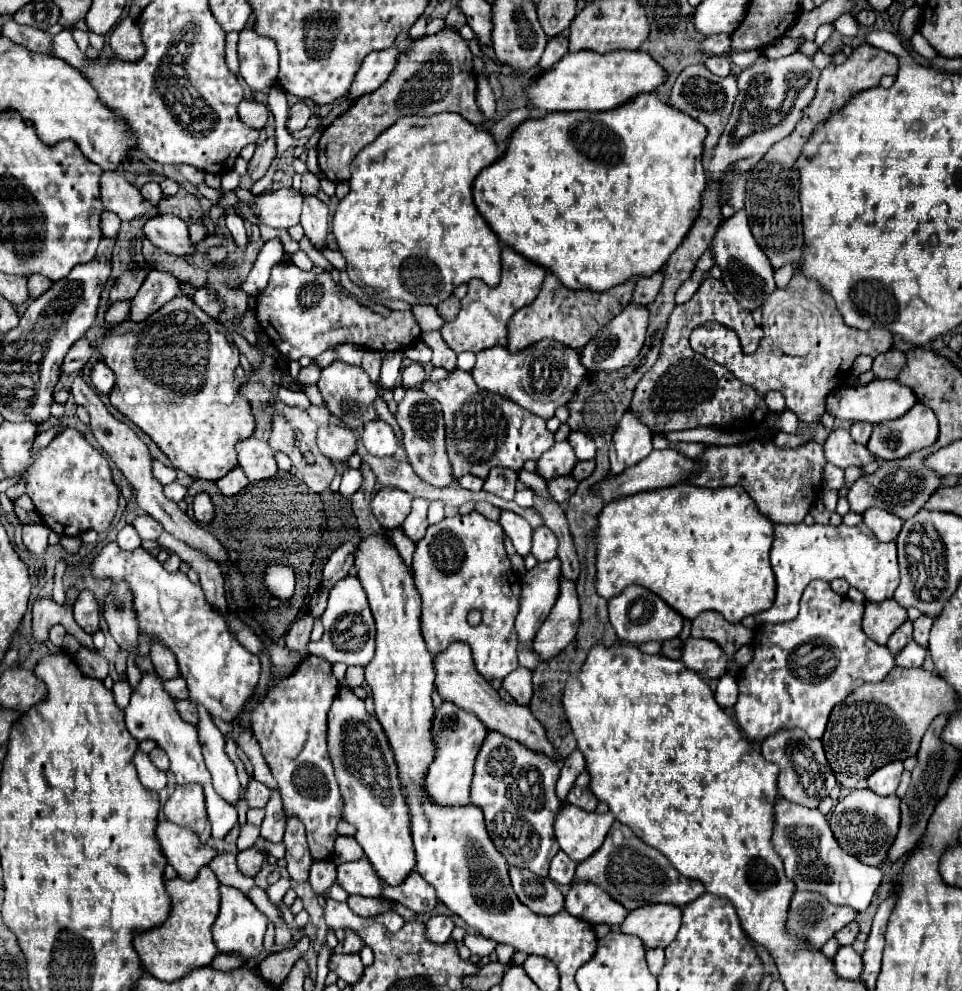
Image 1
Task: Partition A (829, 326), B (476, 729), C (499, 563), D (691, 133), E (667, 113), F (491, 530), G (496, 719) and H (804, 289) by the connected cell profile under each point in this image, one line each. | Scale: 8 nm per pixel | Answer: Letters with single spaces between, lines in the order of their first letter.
A H
B
C F
D E
G

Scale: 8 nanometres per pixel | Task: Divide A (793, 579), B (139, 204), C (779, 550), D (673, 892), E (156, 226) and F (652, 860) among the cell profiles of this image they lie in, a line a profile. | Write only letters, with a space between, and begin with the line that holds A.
A C
B
D F
E

